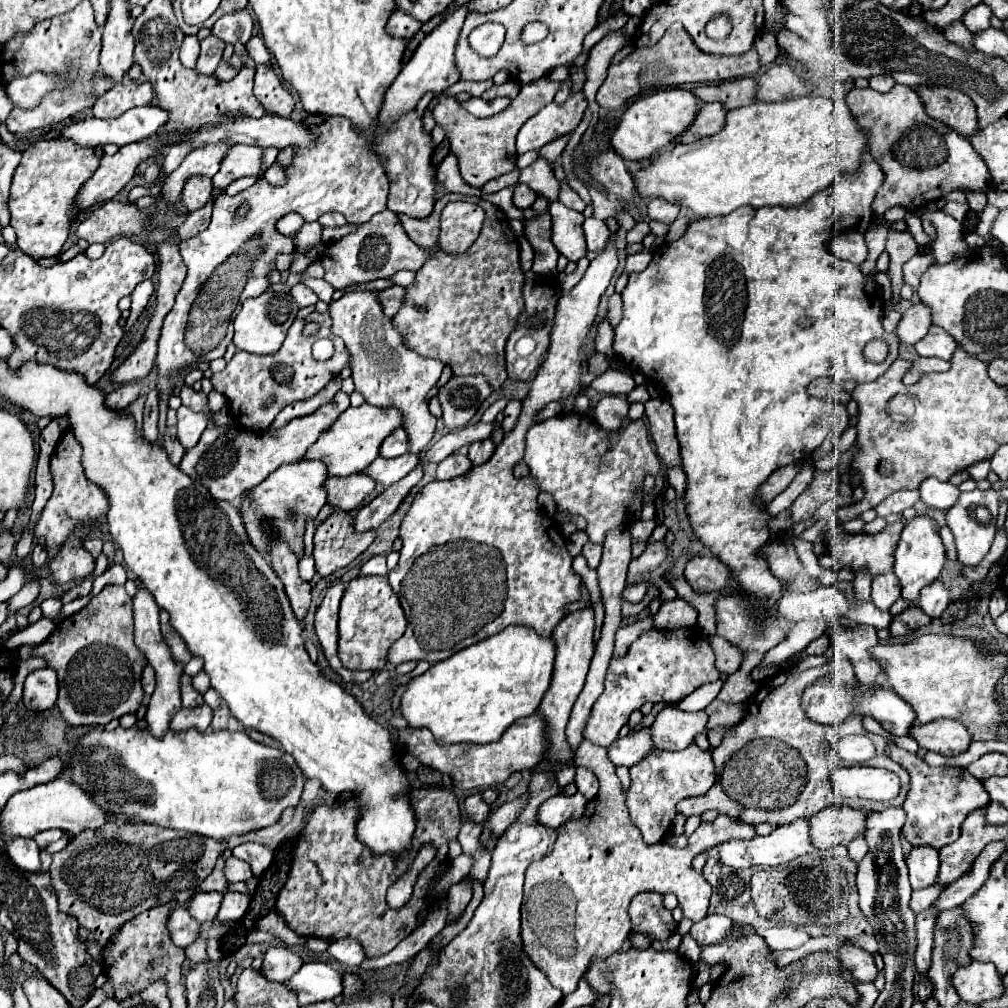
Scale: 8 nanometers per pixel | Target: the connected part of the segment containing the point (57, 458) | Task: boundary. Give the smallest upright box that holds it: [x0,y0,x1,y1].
[34,432,110,546]

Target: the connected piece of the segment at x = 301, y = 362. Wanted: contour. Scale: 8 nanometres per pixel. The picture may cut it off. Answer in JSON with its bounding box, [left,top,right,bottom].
[210,312,350,430]

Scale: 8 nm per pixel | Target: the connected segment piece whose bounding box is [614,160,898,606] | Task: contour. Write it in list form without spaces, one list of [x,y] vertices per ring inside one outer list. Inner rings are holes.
[[[864,160],[862,170],[854,176],[842,174],[842,178],[836,178],[824,192],[820,192],[816,198],[810,198],[810,202],[796,206],[796,208],[738,208],[728,216],[716,216],[716,218],[694,218],[690,220],[686,232],[680,240],[666,244],[660,256],[654,256],[652,262],[646,266],[646,270],[638,274],[630,274],[628,286],[622,292],[624,308],[622,308],[622,322],[614,328],[614,352],[620,356],[620,360],[632,368],[642,372],[648,380],[658,382],[658,386],[666,392],[666,398],[670,400],[674,408],[674,424],[676,424],[676,438],[680,442],[682,452],[682,464],[684,472],[688,476],[688,488],[686,488],[686,512],[692,522],[694,534],[724,562],[734,570],[734,576],[742,584],[744,592],[754,596],[756,600],[768,600],[770,606],[774,606],[780,596],[784,594],[784,586],[778,578],[770,574],[770,568],[764,558],[760,558],[756,552],[768,542],[770,532],[766,530],[766,522],[770,514],[764,512],[762,504],[756,504],[756,488],[780,466],[800,462],[812,452],[816,446],[820,446],[828,434],[828,430],[822,426],[822,414],[824,414],[824,402],[818,402],[818,398],[808,398],[806,386],[818,378],[828,376],[834,380],[854,380],[854,382],[870,382],[882,376],[888,366],[898,358],[898,338],[894,334],[888,334],[882,328],[882,316],[884,316],[884,298],[878,290],[878,284],[874,278],[868,278],[862,274],[862,270],[850,262],[844,262],[836,258],[832,252],[828,252],[828,242],[836,234],[834,230],[848,230],[860,224],[866,210],[870,210],[874,196],[878,192],[878,186],[884,182],[884,172],[874,160]],[[810,318],[812,324],[802,328],[798,320]],[[870,340],[884,340],[888,344],[888,356],[880,364],[870,364],[864,360],[862,350]]]

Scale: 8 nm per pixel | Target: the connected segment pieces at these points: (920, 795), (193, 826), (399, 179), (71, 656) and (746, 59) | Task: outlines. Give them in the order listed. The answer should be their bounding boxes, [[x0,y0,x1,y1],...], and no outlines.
[[888,740,990,850],[72,726,304,840],[376,112,436,218],[34,586,144,726],[596,23,760,110]]

